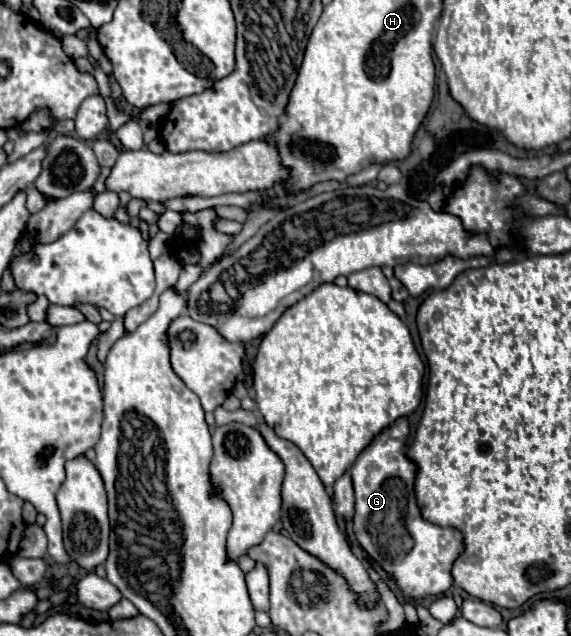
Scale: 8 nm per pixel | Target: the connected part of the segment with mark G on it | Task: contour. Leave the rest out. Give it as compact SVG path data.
M400 418L358 456L350 468L356 512L354 538L372 564L380 566L396 582L406 600L442 596L452 588L454 560L464 552L464 536L456 528L442 528L422 518L414 498L416 464L406 456L408 422Z

